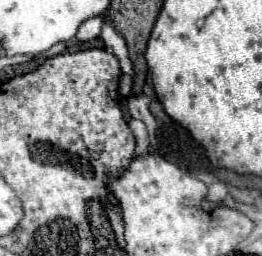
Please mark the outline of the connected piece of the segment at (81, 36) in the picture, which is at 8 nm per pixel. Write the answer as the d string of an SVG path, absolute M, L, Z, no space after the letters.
M91 17L91 19L83 21L83 25L81 25L79 31L77 31L77 39L79 39L79 41L89 41L89 39L99 37L101 25L103 25L103 19L101 19L101 17Z

